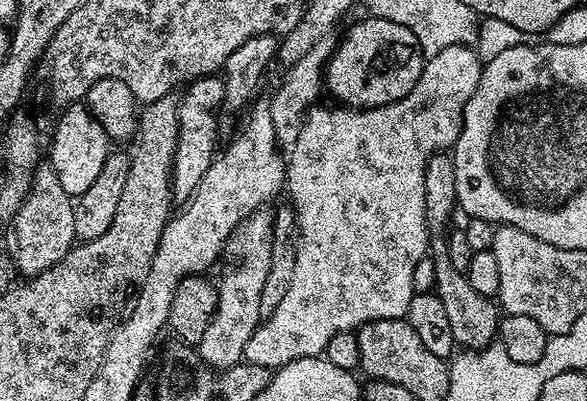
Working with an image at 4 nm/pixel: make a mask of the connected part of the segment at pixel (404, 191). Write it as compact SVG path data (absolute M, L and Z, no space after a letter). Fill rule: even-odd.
M467 44L447 46L441 53L429 55L425 59L422 74L418 78L418 82L414 82L414 90L410 90L410 94L406 94L406 98L402 98L398 102L390 102L386 106L378 106L377 108L349 108L347 106L320 108L321 106L313 106L309 109L304 118L304 124L301 126L301 133L298 134L297 141L290 147L292 157L289 155L286 160L286 196L288 192L289 198L292 199L290 207L296 213L298 233L294 279L290 282L290 290L286 290L286 298L282 298L278 310L274 310L272 316L260 323L250 338L250 342L246 342L244 360L247 363L275 370L291 360L321 355L326 342L330 342L330 338L334 338L334 334L361 328L363 324L371 320L399 320L407 317L408 307L414 295L414 266L418 266L418 262L423 256L429 255L425 207L427 160L436 153L443 153L445 150L451 149L452 145L456 143L458 134L464 125L466 102L470 102L474 90L478 90L481 71L482 61L476 55L475 47Z

